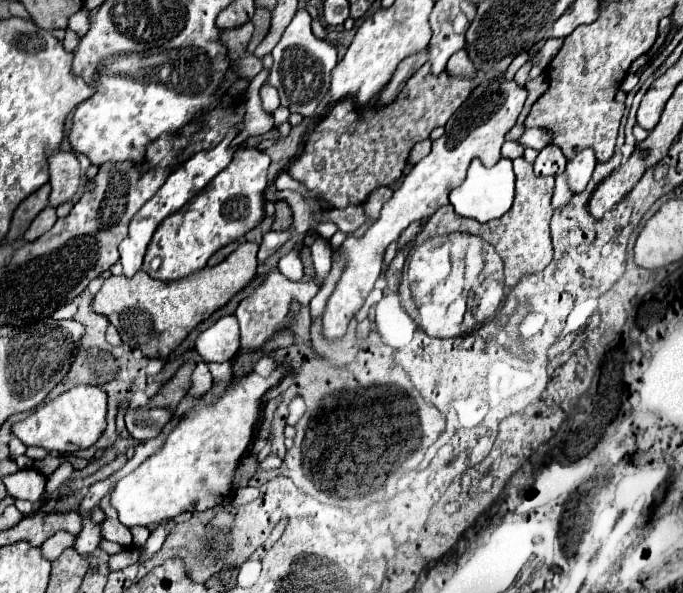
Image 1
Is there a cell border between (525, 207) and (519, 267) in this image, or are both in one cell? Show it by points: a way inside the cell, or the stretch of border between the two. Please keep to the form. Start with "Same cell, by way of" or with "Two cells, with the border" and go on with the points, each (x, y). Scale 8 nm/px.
Same cell, by way of (533, 224), (524, 265)

